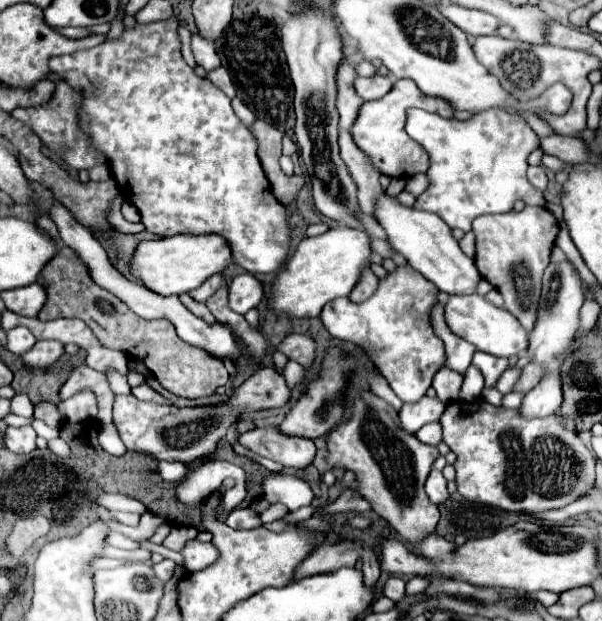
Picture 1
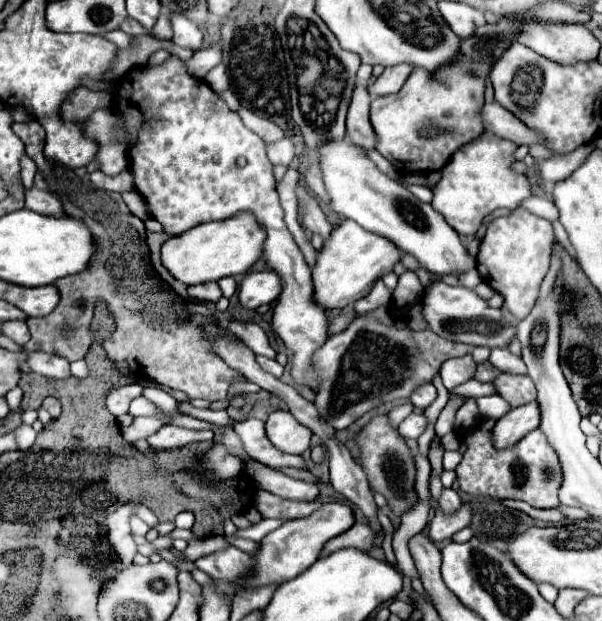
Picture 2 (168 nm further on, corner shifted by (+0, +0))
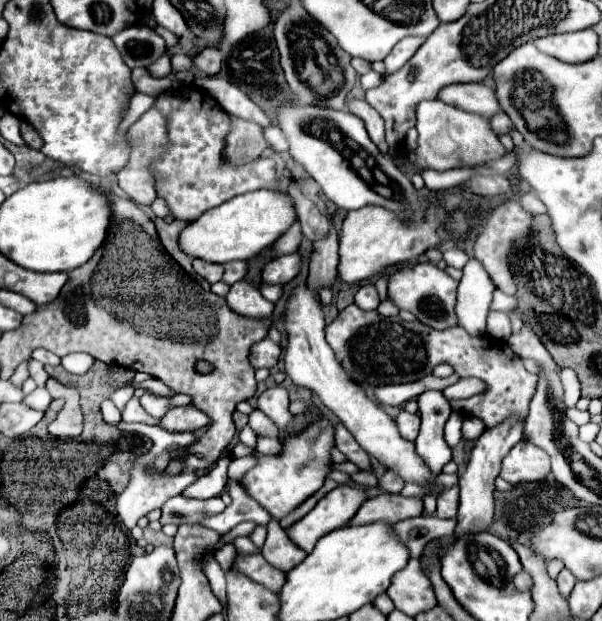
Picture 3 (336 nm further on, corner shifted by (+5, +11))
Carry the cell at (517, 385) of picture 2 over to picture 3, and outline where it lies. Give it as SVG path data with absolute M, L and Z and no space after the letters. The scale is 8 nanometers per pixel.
M356 304L346 306L324 332L326 342L336 352L336 360L366 388L378 384L414 382L432 374L438 364L450 364L460 378L474 376L486 384L486 392L478 398L470 396L452 400L450 404L454 410L460 408L466 416L484 420L488 428L502 424L508 416L518 416L520 420L528 416L528 404L536 392L538 376L524 368L522 358L512 352L508 342L496 342L490 336L470 336L460 326L434 330L420 322L406 322L400 316L384 318L376 310L366 312Z

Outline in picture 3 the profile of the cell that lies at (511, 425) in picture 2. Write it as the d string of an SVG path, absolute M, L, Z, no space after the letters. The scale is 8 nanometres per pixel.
M508 418L496 428L486 428L484 434L476 440L472 452L470 452L470 462L466 472L460 476L460 508L458 508L458 524L456 524L456 536L464 536L464 532L484 532L492 524L494 516L494 480L500 474L500 464L502 458L524 438L522 432L522 422L518 418Z

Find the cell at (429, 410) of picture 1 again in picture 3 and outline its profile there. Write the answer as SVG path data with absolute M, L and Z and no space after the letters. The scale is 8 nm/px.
M402 410L396 418L398 422L398 430L400 434L406 438L406 440L414 440L418 436L418 430L420 430L420 416L418 414L410 414L406 410Z

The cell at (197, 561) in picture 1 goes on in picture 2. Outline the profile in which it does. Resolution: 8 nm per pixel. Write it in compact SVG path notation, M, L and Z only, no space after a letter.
M227 547L215 553L209 553L205 557L199 557L195 565L205 571L211 579L223 579L223 581L237 581L247 575L247 571L253 565L253 559L239 551L237 547Z

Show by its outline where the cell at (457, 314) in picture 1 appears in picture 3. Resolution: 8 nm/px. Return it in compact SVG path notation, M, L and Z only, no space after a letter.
M430 262L402 266L392 276L388 276L388 298L394 302L394 306L398 306L398 310L412 312L422 324L432 326L436 330L456 326L456 316L454 316L456 288L458 288L458 282Z

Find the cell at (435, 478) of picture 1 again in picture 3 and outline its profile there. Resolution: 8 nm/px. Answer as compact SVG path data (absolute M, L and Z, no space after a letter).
M452 486L452 488L446 488L438 496L436 516L438 518L456 518L456 512L458 512L458 486Z

